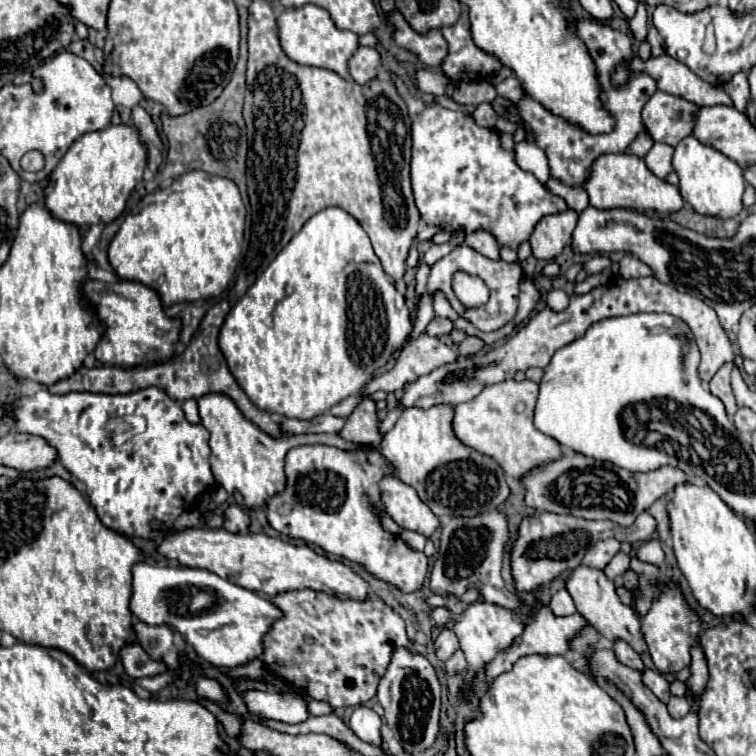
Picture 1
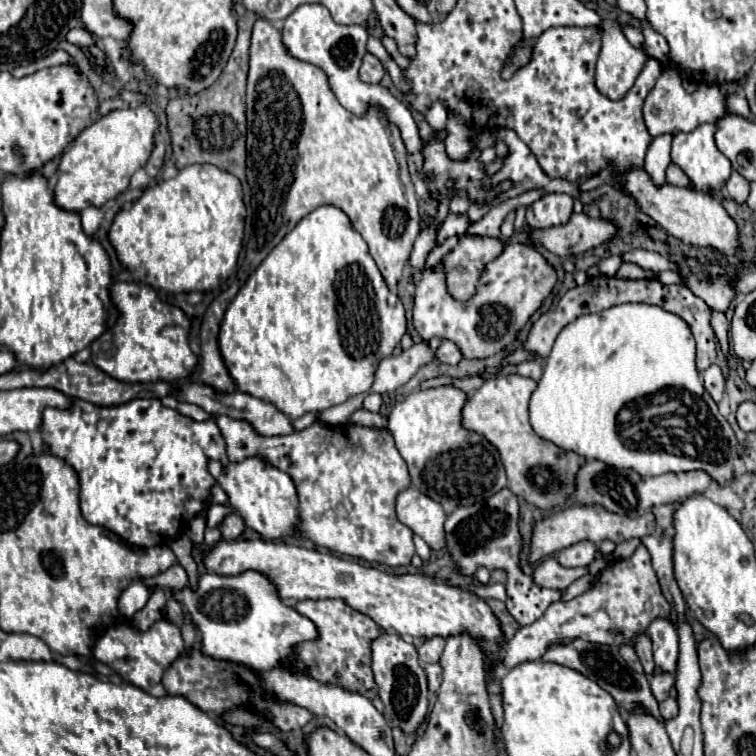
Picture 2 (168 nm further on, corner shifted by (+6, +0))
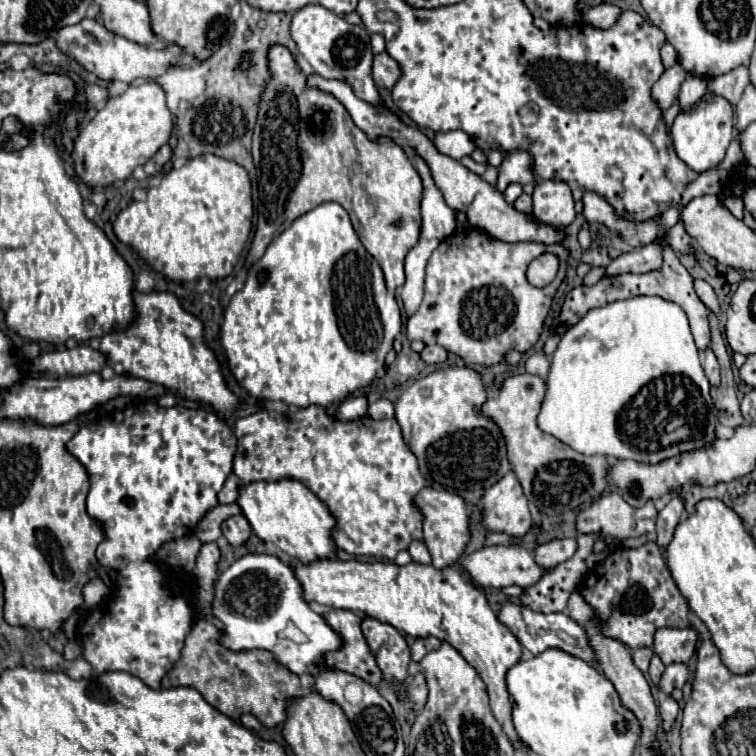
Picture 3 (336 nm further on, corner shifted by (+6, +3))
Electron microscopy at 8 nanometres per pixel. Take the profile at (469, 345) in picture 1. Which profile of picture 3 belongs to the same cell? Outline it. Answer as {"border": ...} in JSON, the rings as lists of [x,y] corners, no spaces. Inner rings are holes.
{"border":[[[426,345],[422,351],[420,351],[420,359],[426,363],[426,365],[440,365],[444,363],[448,357],[448,351],[440,345]]]}

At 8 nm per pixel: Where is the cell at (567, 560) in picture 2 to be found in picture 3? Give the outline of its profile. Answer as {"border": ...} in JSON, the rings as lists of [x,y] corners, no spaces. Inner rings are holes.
{"border":[[[552,539],[534,547],[534,559],[544,569],[552,569],[568,561],[576,553],[576,539]]]}

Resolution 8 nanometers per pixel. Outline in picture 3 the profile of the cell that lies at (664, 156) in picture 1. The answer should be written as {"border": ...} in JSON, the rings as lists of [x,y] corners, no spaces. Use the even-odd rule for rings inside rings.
{"border":[[[665,230],[659,233],[662,239],[663,248],[663,263],[660,269],[656,271],[648,271],[648,273],[642,273],[642,275],[634,275],[634,273],[624,273],[624,275],[616,275],[616,277],[604,277],[600,279],[596,285],[592,287],[586,287],[586,285],[580,285],[580,287],[574,287],[568,295],[566,295],[566,301],[562,305],[562,313],[560,317],[554,321],[554,325],[558,323],[566,323],[566,325],[574,325],[578,323],[590,309],[596,309],[596,307],[604,307],[612,301],[620,301],[620,299],[630,299],[630,297],[636,297],[636,295],[658,295],[666,301],[674,301],[678,303],[684,313],[688,315],[688,321],[690,321],[690,329],[692,329],[692,335],[694,335],[694,341],[696,345],[702,349],[702,347],[708,347],[710,345],[710,329],[708,329],[708,309],[706,305],[698,299],[696,291],[694,291],[694,279],[690,277],[690,273],[684,269],[684,265],[678,261],[678,255],[668,247],[668,243],[665,238]]]}

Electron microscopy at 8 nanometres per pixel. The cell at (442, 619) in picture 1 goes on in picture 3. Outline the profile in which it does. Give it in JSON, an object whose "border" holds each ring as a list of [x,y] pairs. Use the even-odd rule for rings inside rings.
{"border":[[[320,559],[308,565],[298,565],[296,577],[302,583],[304,589],[304,599],[306,601],[316,601],[326,607],[338,607],[338,609],[348,609],[354,613],[364,613],[368,617],[374,617],[382,623],[394,625],[398,631],[404,631],[410,637],[438,637],[440,641],[450,643],[454,649],[462,653],[462,657],[478,671],[482,681],[488,687],[490,695],[490,707],[496,717],[496,721],[502,725],[504,733],[512,741],[516,749],[528,751],[526,745],[518,739],[514,727],[512,727],[512,703],[510,703],[510,693],[506,687],[506,673],[510,667],[514,667],[520,657],[522,657],[522,645],[520,641],[498,621],[496,613],[490,609],[486,595],[466,581],[456,569],[436,569],[432,565],[420,565],[420,563],[408,563],[404,567],[398,567],[394,563],[360,563],[360,561],[330,561],[330,559]]]}

